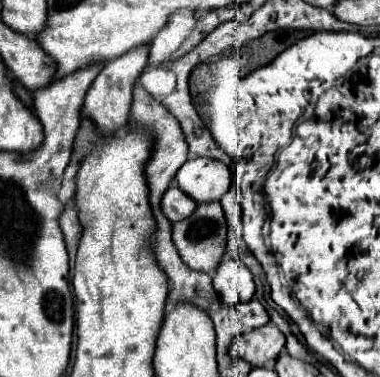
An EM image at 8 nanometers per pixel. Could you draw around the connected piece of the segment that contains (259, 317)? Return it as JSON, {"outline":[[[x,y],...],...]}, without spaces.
{"outline":[[[253,298],[251,302],[241,302],[235,306],[235,314],[239,316],[243,330],[255,330],[271,322],[267,310]]]}

